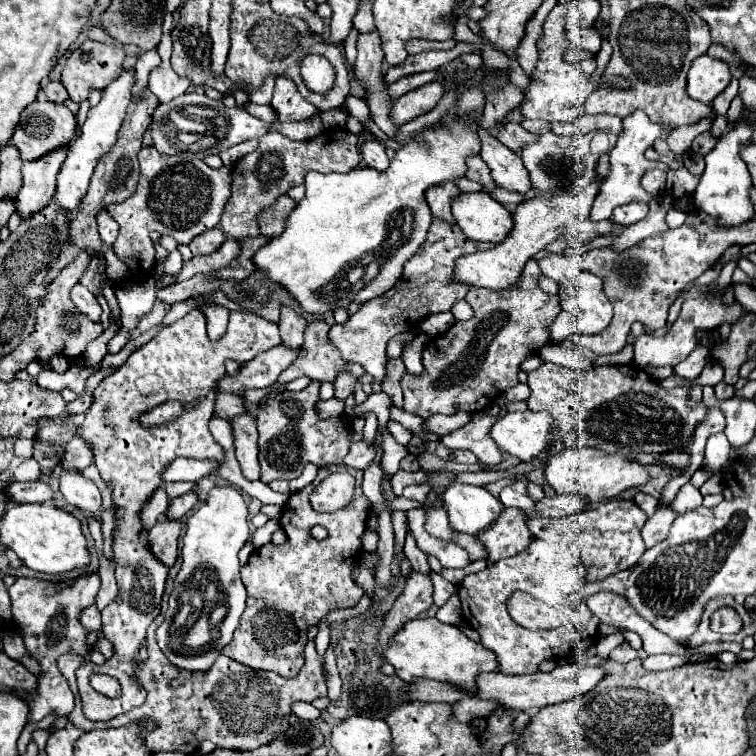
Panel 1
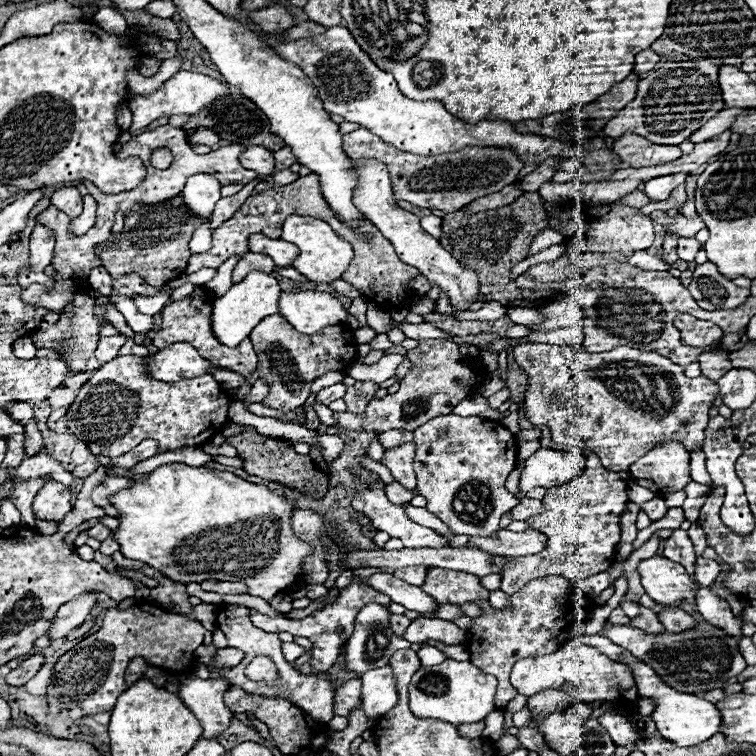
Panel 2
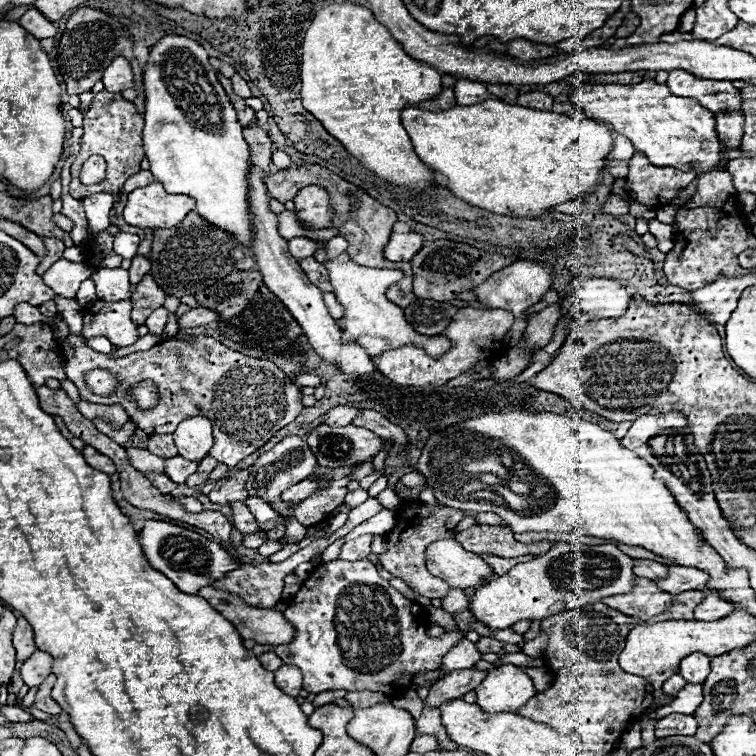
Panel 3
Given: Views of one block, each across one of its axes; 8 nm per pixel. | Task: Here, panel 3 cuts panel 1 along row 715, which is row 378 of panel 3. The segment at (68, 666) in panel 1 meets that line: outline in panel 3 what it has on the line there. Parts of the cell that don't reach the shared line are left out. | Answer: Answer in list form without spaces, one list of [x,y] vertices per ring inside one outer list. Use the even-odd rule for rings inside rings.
[[[70,334],[68,340],[74,346],[76,356],[68,360],[66,374],[76,384],[82,400],[108,406],[120,404],[132,422],[148,434],[172,434],[182,420],[204,416],[212,420],[213,426],[214,444],[210,456],[230,468],[234,468],[252,452],[260,450],[304,408],[298,386],[274,362],[246,356],[212,336],[198,334],[194,336],[194,342],[184,338],[170,338],[156,344],[152,350],[134,352],[122,358],[114,356],[118,348],[112,348],[108,354],[100,354],[88,348],[76,334]],[[94,368],[110,368],[120,376],[122,384],[114,396],[98,398],[96,394],[90,394],[84,384],[84,374]],[[140,380],[152,380],[158,388],[158,402],[150,410],[142,410],[132,398],[128,398],[128,388]]]

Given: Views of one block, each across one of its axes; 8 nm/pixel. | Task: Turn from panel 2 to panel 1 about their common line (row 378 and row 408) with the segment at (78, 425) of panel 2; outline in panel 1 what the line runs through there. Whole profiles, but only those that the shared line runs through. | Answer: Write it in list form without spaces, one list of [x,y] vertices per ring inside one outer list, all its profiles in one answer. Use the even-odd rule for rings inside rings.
[[[194,308],[184,318],[164,326],[148,344],[132,352],[128,360],[114,374],[106,376],[94,390],[94,402],[78,430],[86,444],[94,448],[94,466],[98,468],[102,480],[110,486],[112,506],[116,508],[116,514],[120,514],[112,534],[116,562],[114,572],[120,592],[118,598],[102,610],[102,634],[114,644],[116,654],[100,666],[84,664],[76,672],[84,714],[90,720],[110,720],[146,700],[146,692],[140,690],[138,682],[134,680],[134,664],[138,658],[138,648],[144,644],[146,628],[160,614],[160,598],[168,568],[150,552],[146,542],[146,530],[140,520],[144,504],[152,498],[152,490],[162,484],[162,472],[174,458],[186,456],[198,460],[224,460],[222,448],[214,442],[208,430],[208,420],[214,414],[218,380],[226,376],[224,362],[232,358],[244,364],[266,348],[278,346],[280,342],[282,338],[276,324],[242,310],[230,312],[226,334],[212,342],[206,334],[206,318],[202,310]],[[174,400],[190,410],[184,410],[176,420],[166,424],[142,428],[142,414]],[[92,674],[108,674],[116,678],[122,686],[122,694],[118,698],[106,698],[104,694],[96,692],[88,680]]]

